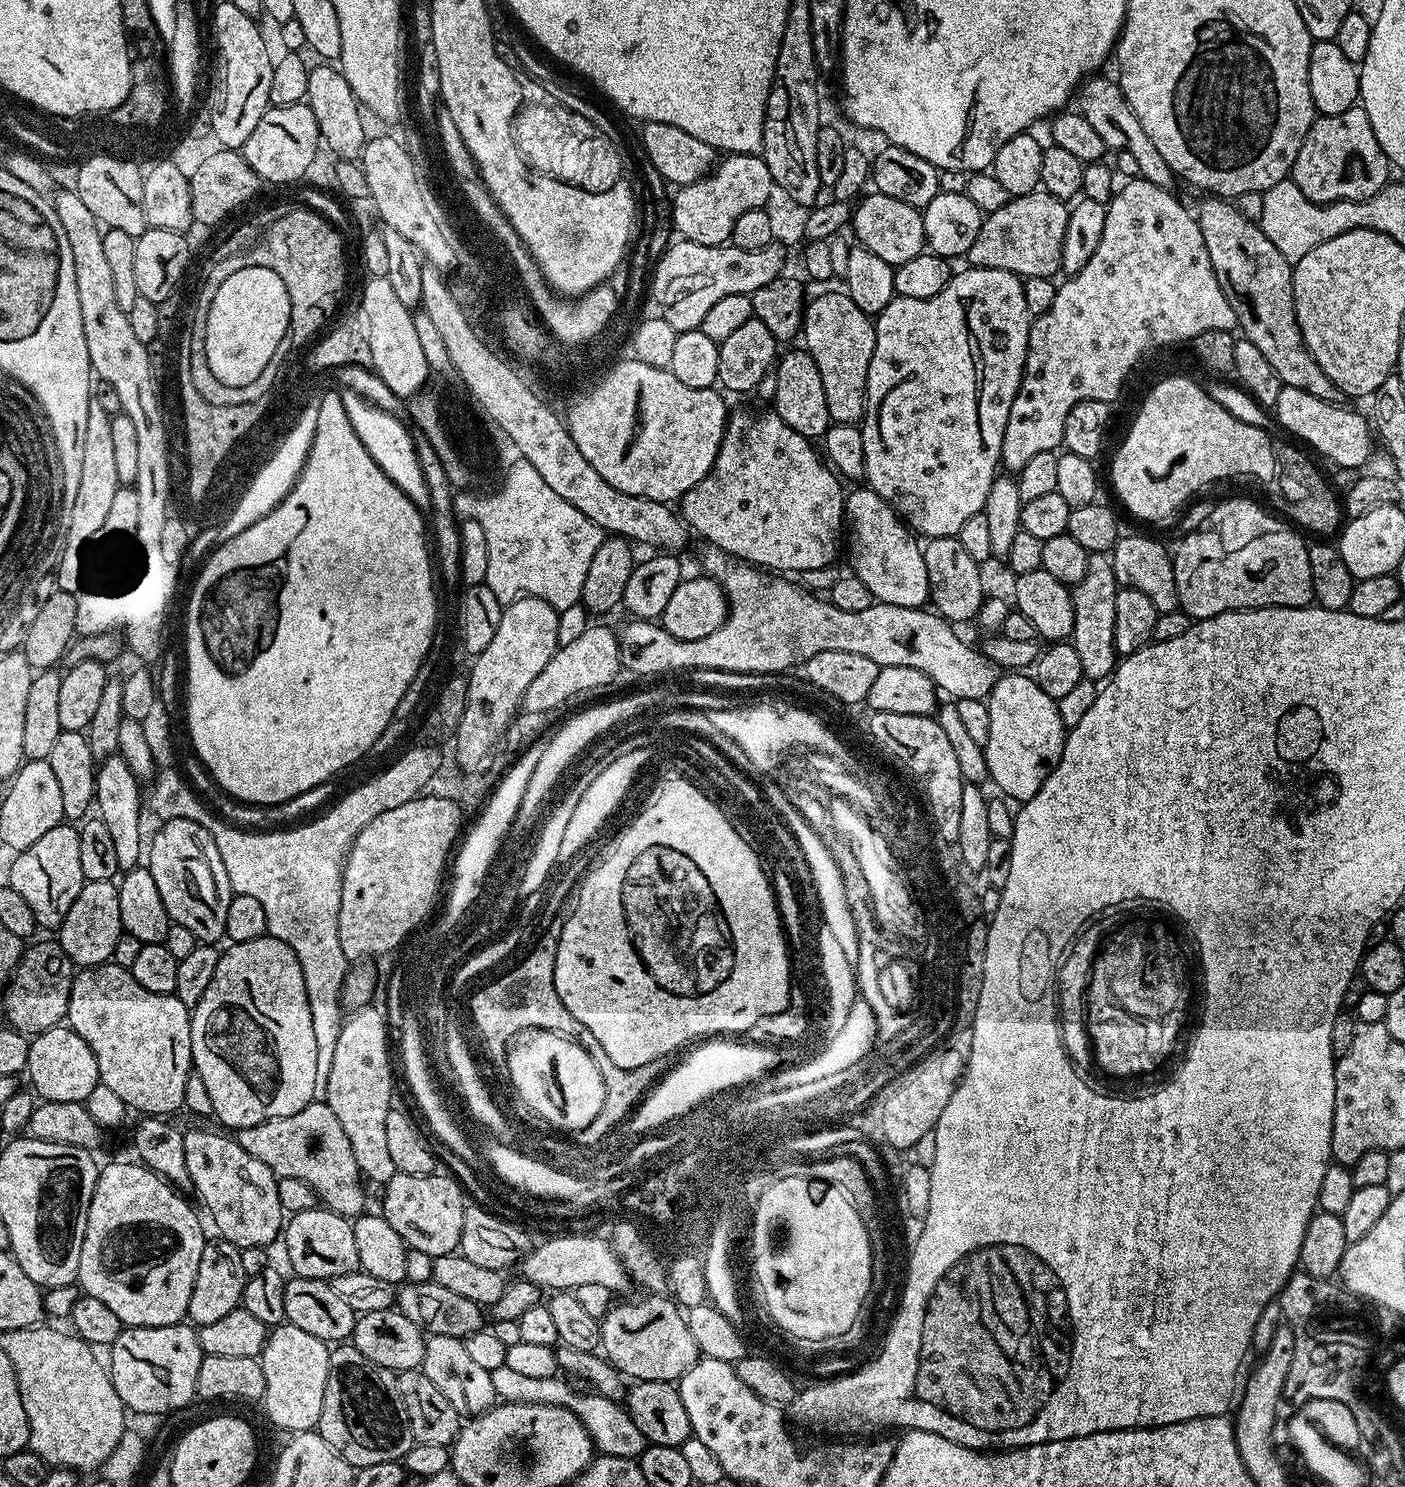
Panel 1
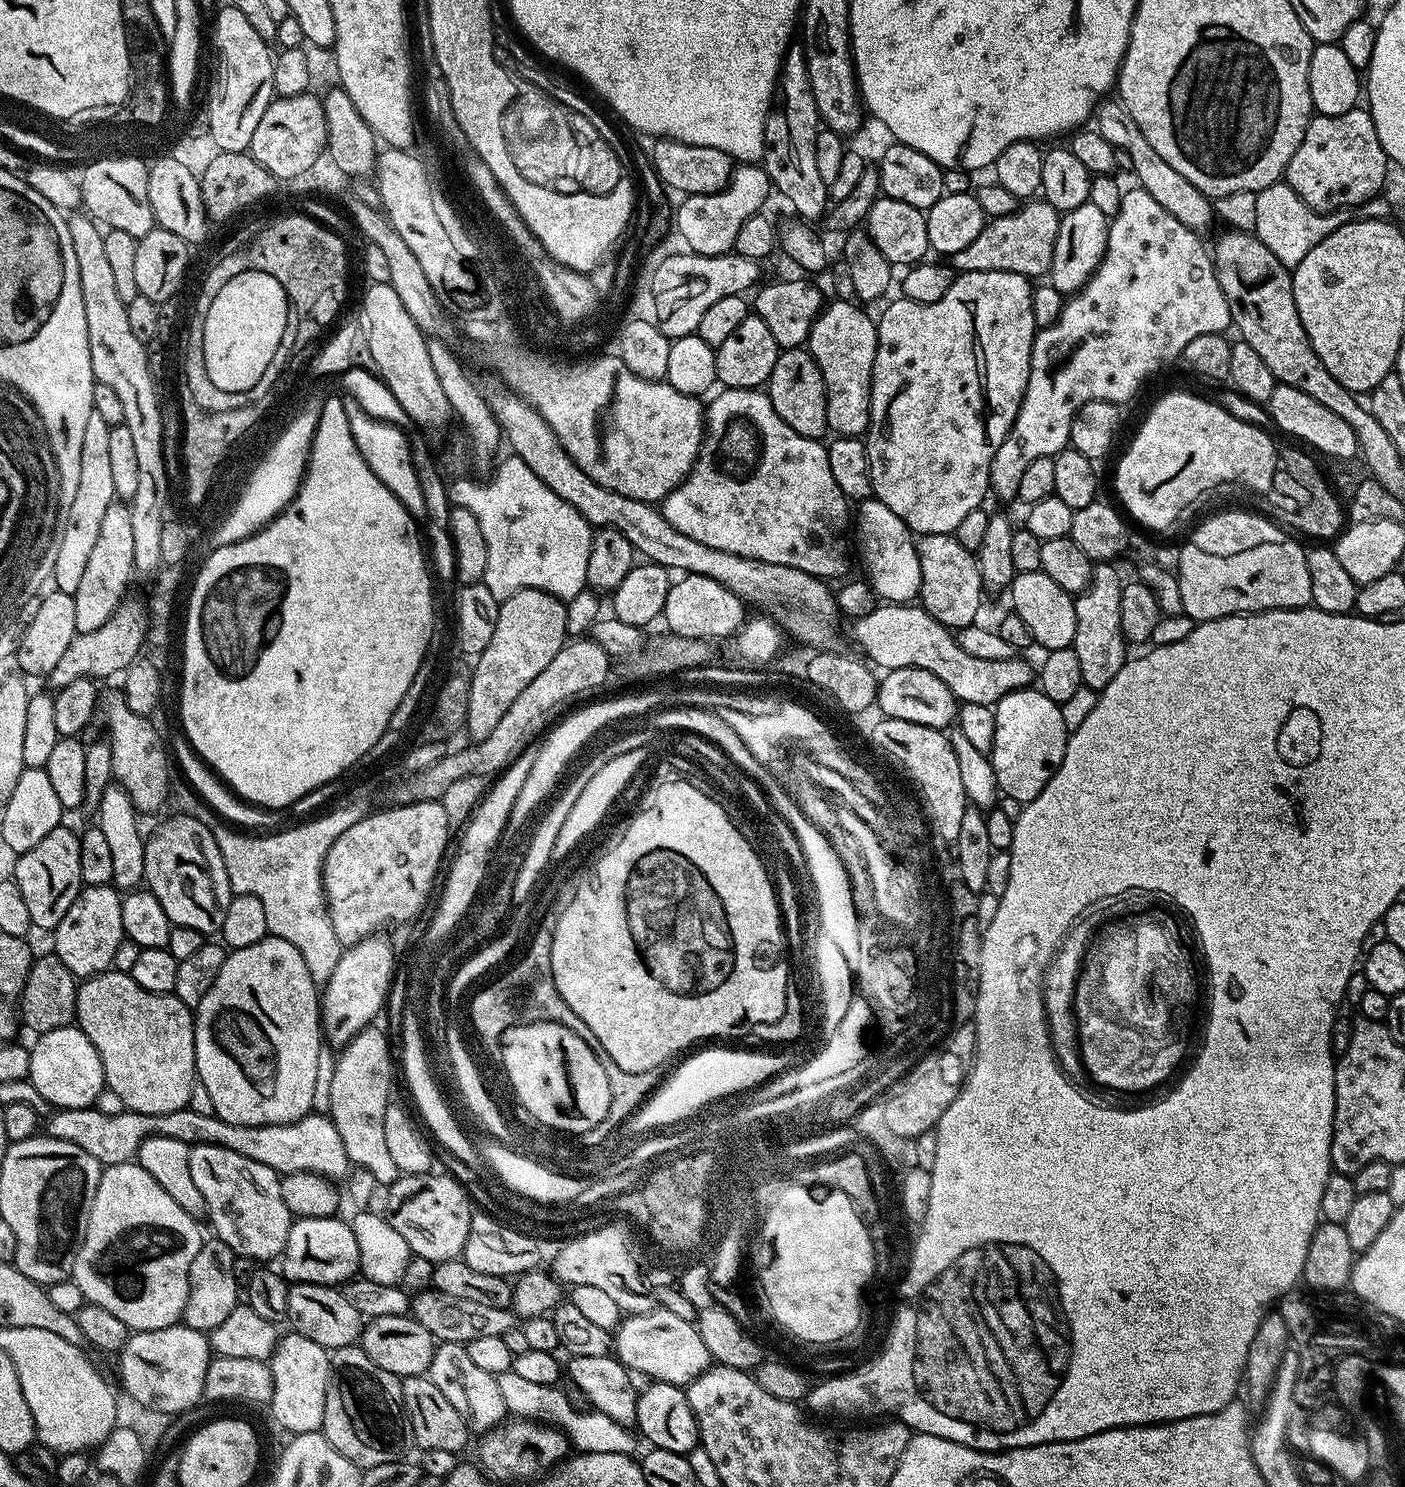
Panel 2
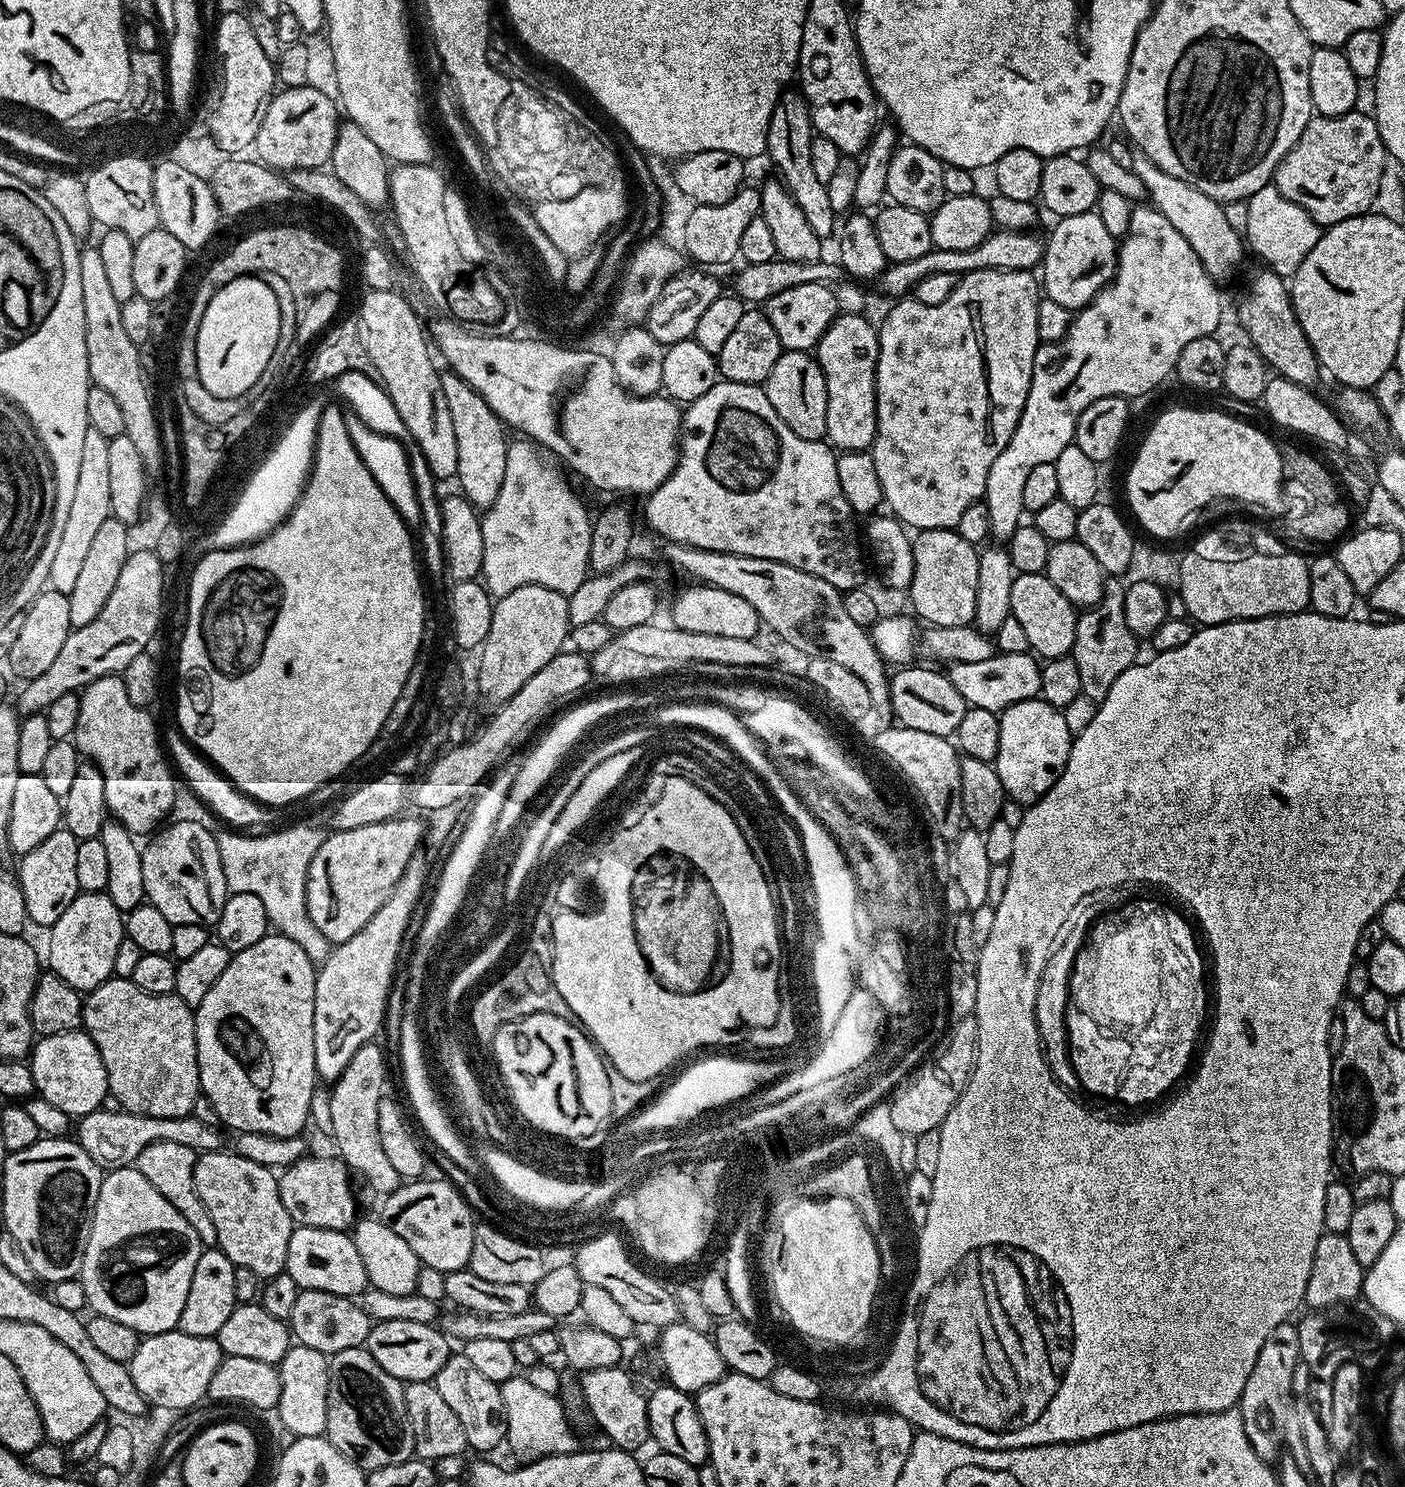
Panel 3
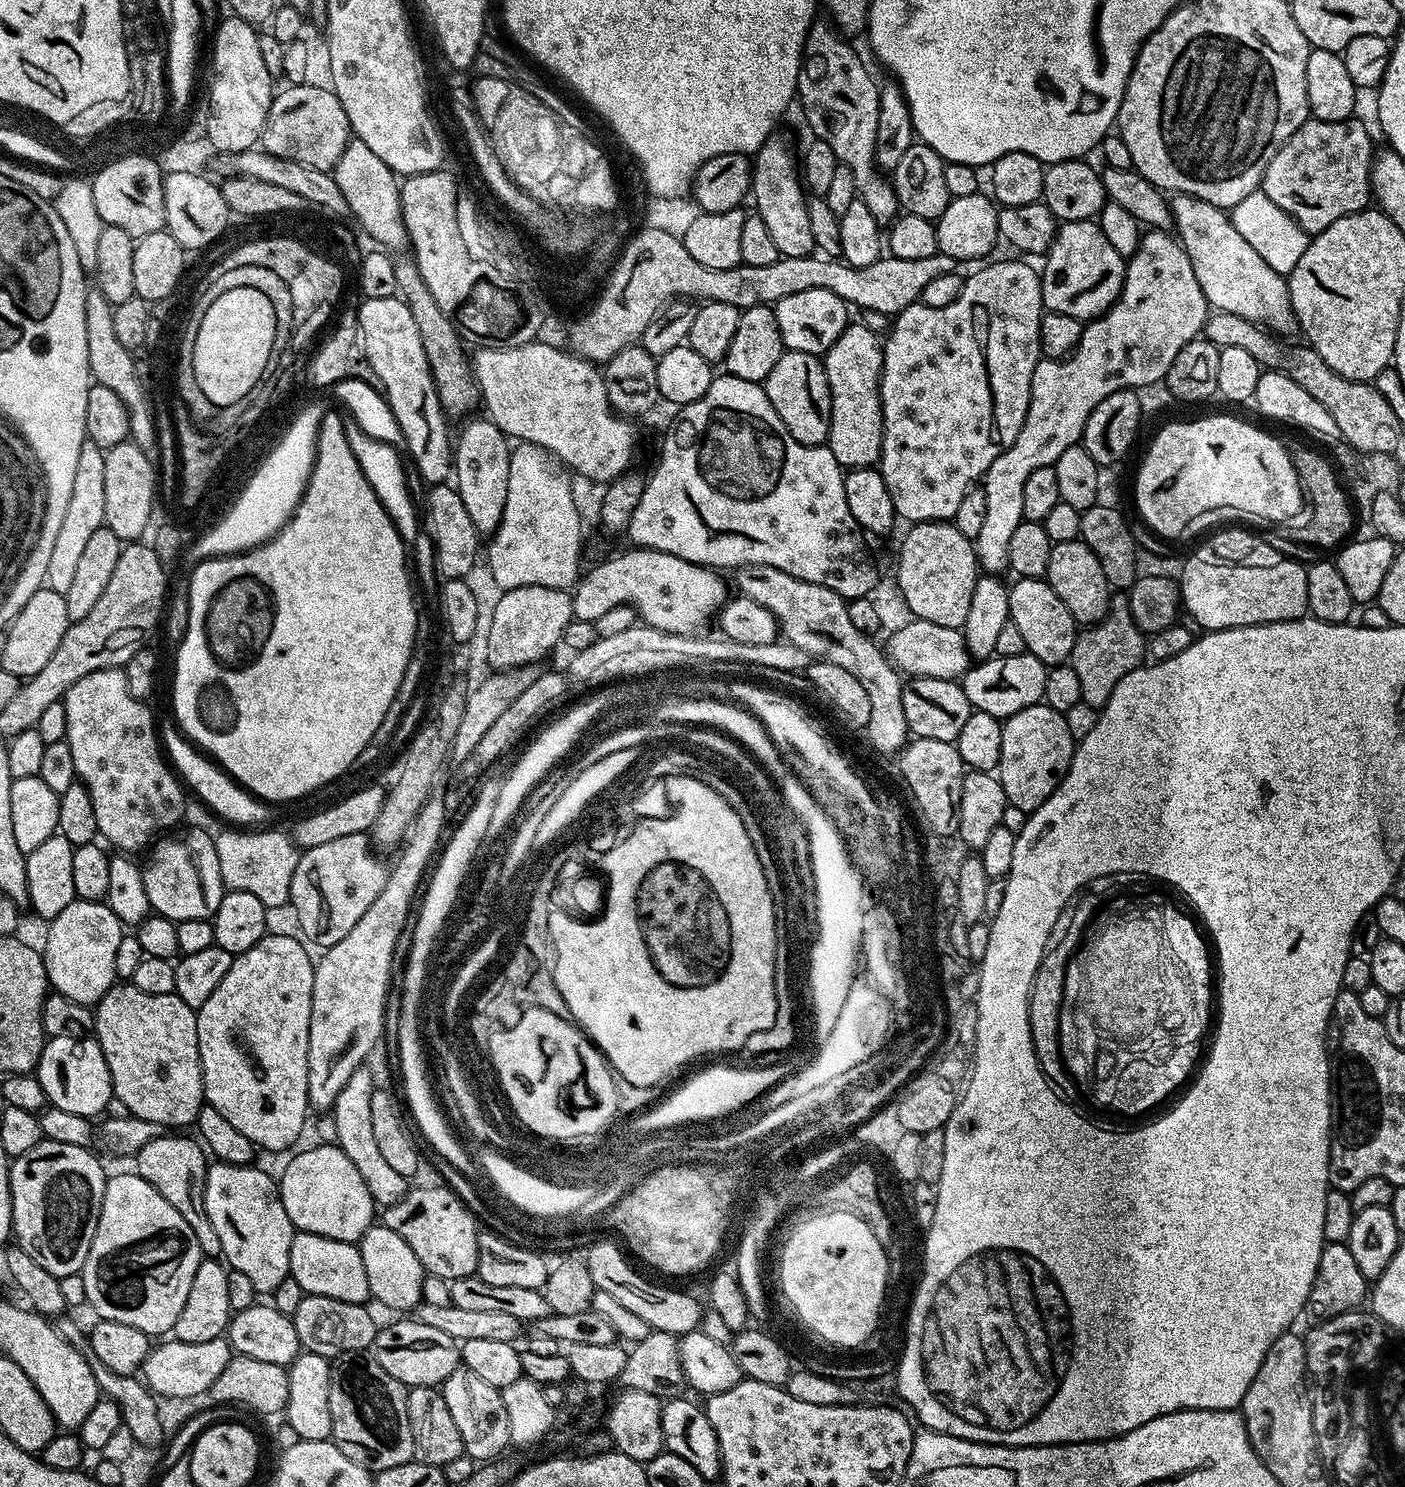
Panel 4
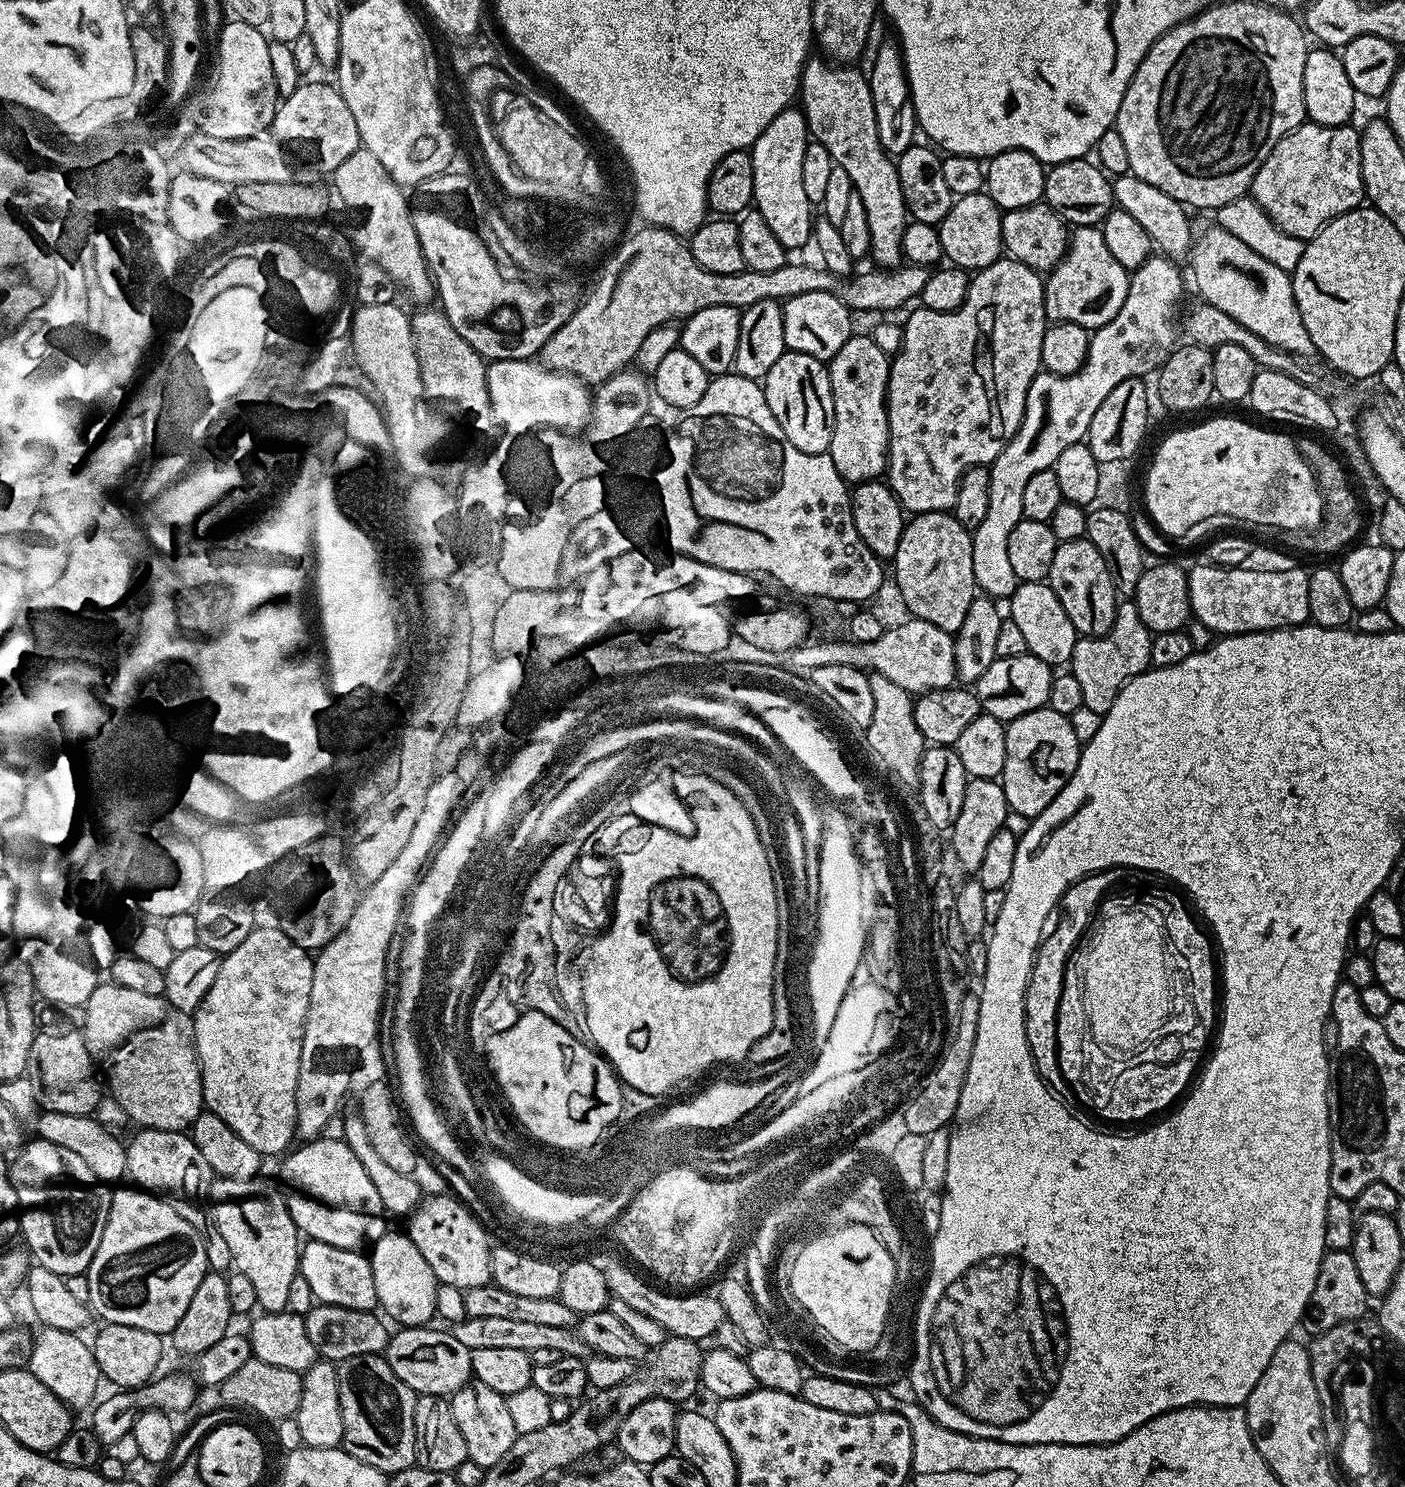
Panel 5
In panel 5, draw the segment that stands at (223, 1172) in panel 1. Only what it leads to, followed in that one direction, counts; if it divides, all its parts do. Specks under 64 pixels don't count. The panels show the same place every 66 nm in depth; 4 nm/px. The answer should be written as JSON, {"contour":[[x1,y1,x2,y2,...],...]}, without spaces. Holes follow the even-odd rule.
{"contour":[[217,1179,213,1183,210,1193,211,1199,216,1199,216,1205,210,1208,210,1220,214,1223,214,1230,222,1234,226,1246,230,1246,231,1267,235,1271,246,1274,254,1286,257,1305,265,1312,283,1312,288,1307,290,1294,290,1282,298,1275,300,1266,300,1249,302,1247,301,1237,294,1218,288,1209,288,1201,285,1193,263,1184,263,1179,255,1180,226,1180]]}

